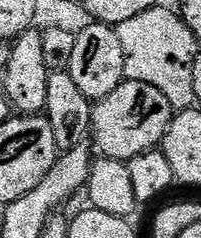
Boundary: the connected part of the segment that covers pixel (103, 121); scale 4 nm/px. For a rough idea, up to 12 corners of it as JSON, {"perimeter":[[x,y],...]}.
{"perimeter":[[152,84],[97,99],[97,153],[127,164],[161,147],[176,113]]}

